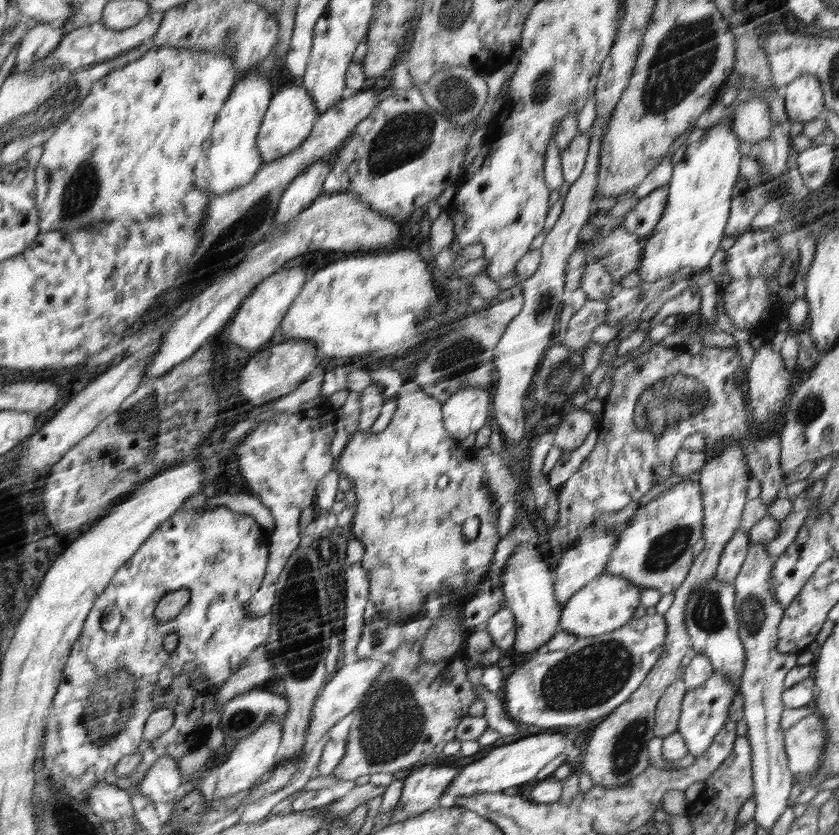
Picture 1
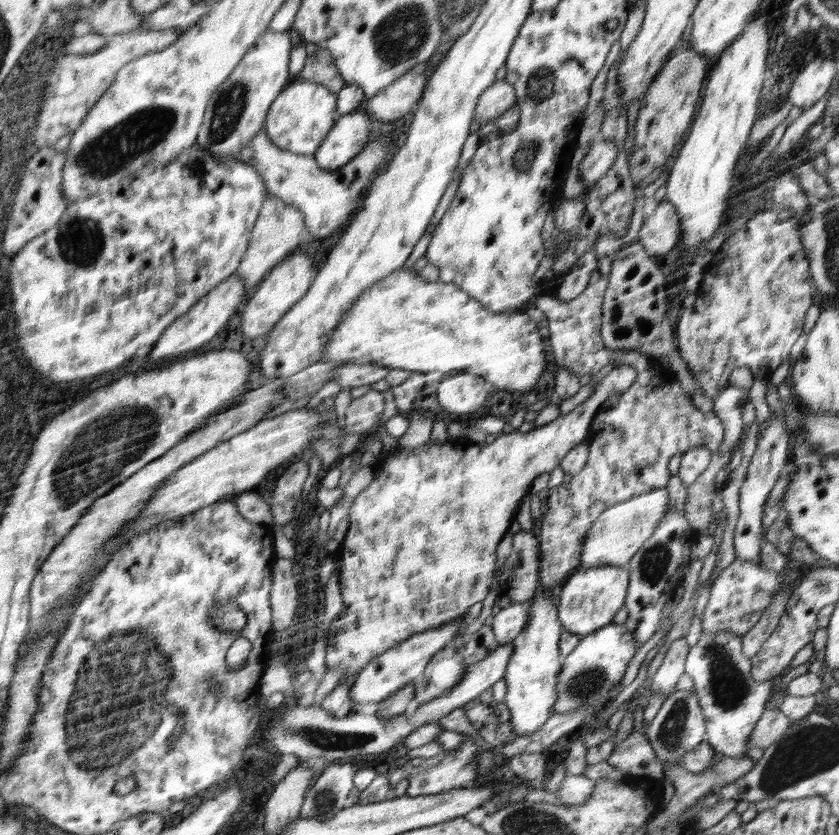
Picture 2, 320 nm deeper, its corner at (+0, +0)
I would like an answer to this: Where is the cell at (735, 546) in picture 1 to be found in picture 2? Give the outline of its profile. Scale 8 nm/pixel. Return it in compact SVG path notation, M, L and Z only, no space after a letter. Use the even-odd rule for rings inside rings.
M735 559L714 581L710 597L701 617L703 632L728 630L732 634L744 635L758 624L760 617L783 586L784 578L772 571L764 570L760 563Z

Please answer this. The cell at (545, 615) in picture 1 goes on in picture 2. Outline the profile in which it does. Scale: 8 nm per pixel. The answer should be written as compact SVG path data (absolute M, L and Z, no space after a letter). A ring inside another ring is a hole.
M539 592L530 600L531 612L527 626L511 643L513 653L510 657L503 679L507 684L503 703L509 708L513 736L528 735L539 730L553 714L553 706L558 693L559 672L563 668L564 658L558 652L558 640L562 626L556 618L556 602L552 596L540 596L551 592Z

